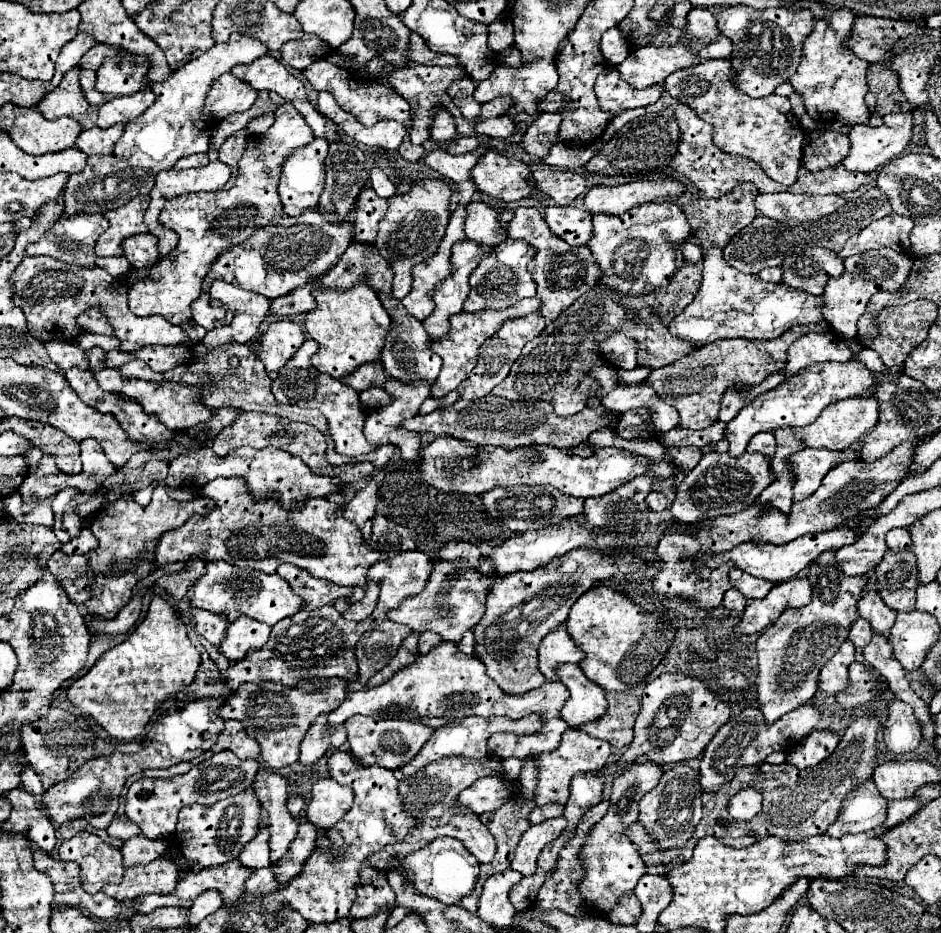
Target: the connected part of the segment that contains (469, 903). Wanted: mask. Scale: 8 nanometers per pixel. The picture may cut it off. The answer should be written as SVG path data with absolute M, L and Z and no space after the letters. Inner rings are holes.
M475 887L475 889L473 889L473 893L471 893L471 895L467 895L467 897L463 897L457 905L459 905L459 907L463 907L463 909L467 909L469 913L475 913L475 911L477 911L477 899L479 899L479 889Z

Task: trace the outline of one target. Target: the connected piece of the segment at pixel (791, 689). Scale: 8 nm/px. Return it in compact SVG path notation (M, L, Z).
M835 549L823 551L811 565L807 579L811 581L813 599L805 607L787 607L781 617L767 627L757 639L759 659L759 709L767 723L805 705L817 691L821 667L835 655L839 645L849 637L851 623L857 615L857 601L863 597L867 575L847 577L841 573Z

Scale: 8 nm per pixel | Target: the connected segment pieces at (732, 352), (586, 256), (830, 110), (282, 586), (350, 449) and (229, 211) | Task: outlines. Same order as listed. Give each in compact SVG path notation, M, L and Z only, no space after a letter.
M789 329L787 333L783 333L783 337L775 341L727 339L727 341L701 345L691 355L685 355L683 359L665 365L661 369L661 379L657 383L651 381L653 373L651 377L645 379L645 383L655 387L657 395L663 397L679 411L679 427L705 429L717 421L717 413L721 409L721 397L727 385L731 385L731 377L739 377L739 381L749 385L761 383L769 373L783 369L787 361L787 349L791 341L801 337L801 333L807 333L807 329Z
M517 207L515 217L511 219L507 227L507 235L511 239L523 239L525 243L533 245L537 249L537 257L531 261L529 271L533 275L533 281L537 283L537 297L541 301L541 315L547 319L557 319L561 311L565 311L577 297L587 293L595 283L599 283L599 269L591 261L589 247L571 247L565 241L559 241L547 221L541 217L541 211L535 207Z
M835 7L833 13L827 15L823 21L815 21L815 29L805 41L799 69L789 79L793 89L803 95L805 109L815 121L829 123L829 115L831 115L831 121L857 125L857 123L867 123L867 119L871 117L865 105L865 93L869 89L867 87L869 63L843 49L843 41L849 37L853 27L853 17L855 17L853 11Z
M209 561L207 573L191 585L187 591L189 601L211 613L221 613L227 617L227 623L237 621L241 615L249 615L255 621L275 625L277 621L295 615L303 607L303 599L293 595L287 581L283 581L277 573L263 573L257 569L241 569L235 565L227 565L227 561Z
M307 339L299 347L299 351L287 361L287 365L281 369L281 373L277 373L277 377L273 379L273 385L271 385L275 399L279 403L285 403L285 405L319 409L329 421L329 429L331 429L331 437L335 441L337 453L349 455L349 457L373 453L377 447L371 445L363 435L365 417L363 417L363 411L361 411L357 391L347 387L345 383L333 379L333 377L327 377L325 373L315 371L313 365L311 365L311 355L315 351L317 351L317 343L313 339Z
M283 103L275 111L275 123L259 135L247 137L247 149L239 159L235 185L223 191L183 193L167 201L159 223L179 235L179 245L171 259L161 259L151 269L151 279L139 281L129 289L129 309L141 317L161 315L173 325L191 323L191 303L201 293L201 283L211 263L231 245L247 241L255 229L279 221L285 213L277 193L279 175L287 155L313 141L311 127L303 121L293 103Z

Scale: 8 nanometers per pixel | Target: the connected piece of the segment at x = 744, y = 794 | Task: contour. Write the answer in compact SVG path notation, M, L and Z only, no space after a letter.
M745 785L731 797L727 809L731 809L731 815L735 819L747 821L761 811L761 793L751 785Z

